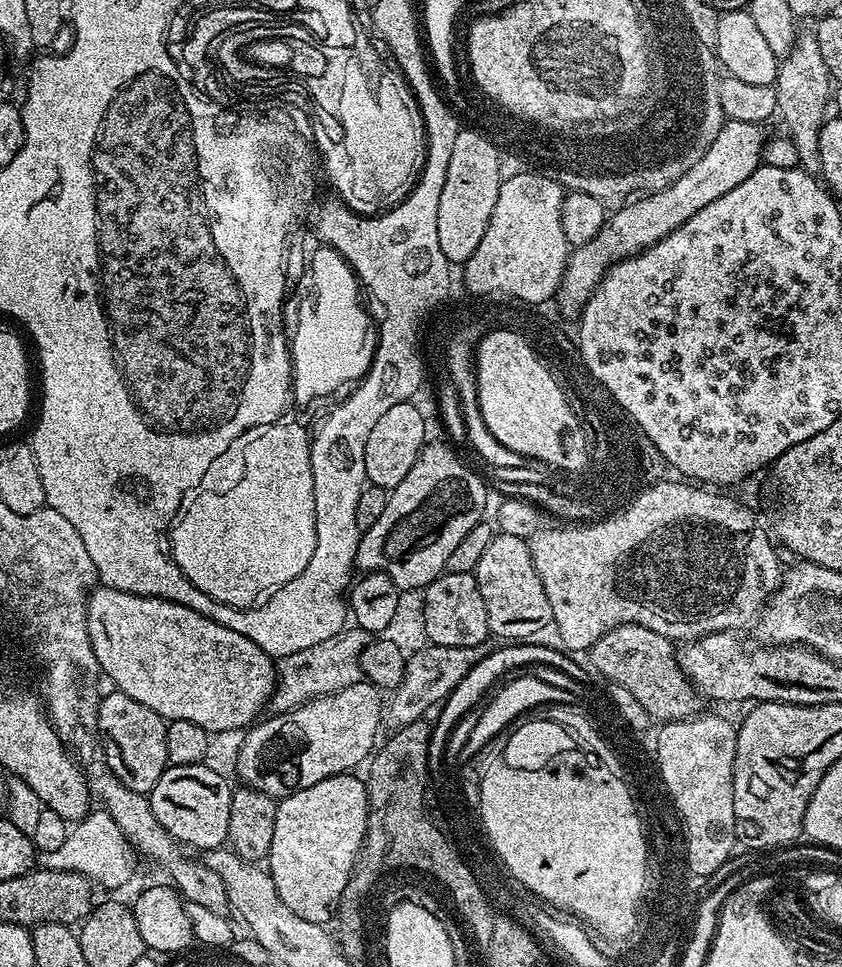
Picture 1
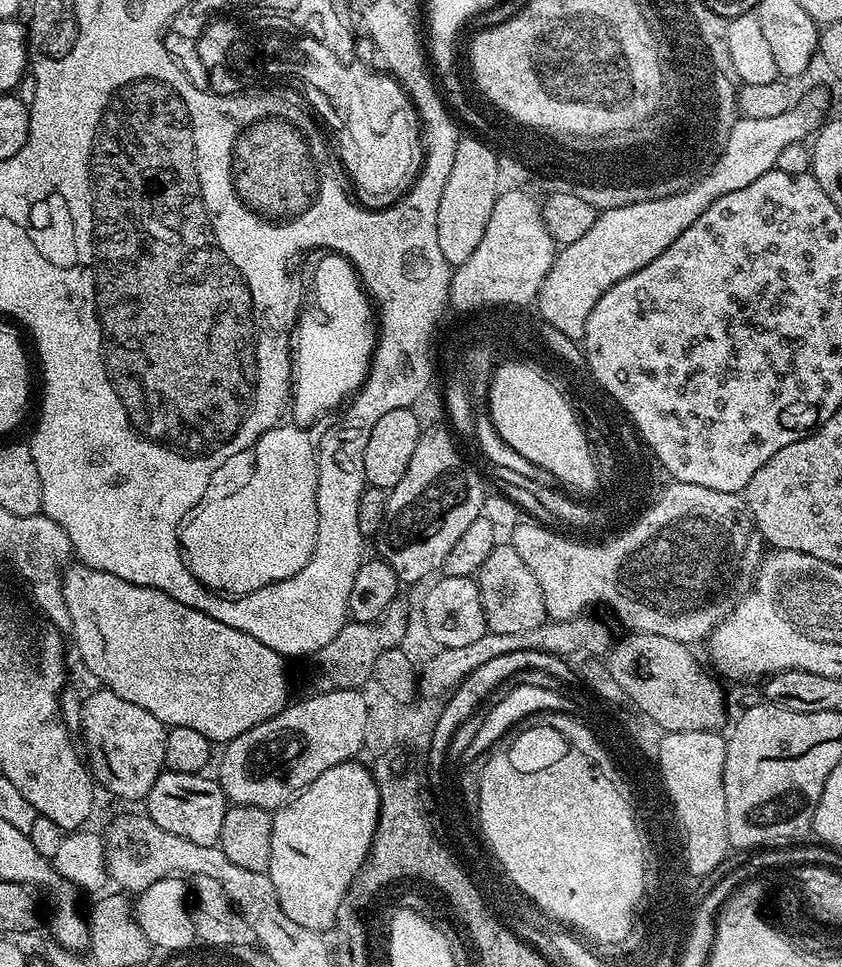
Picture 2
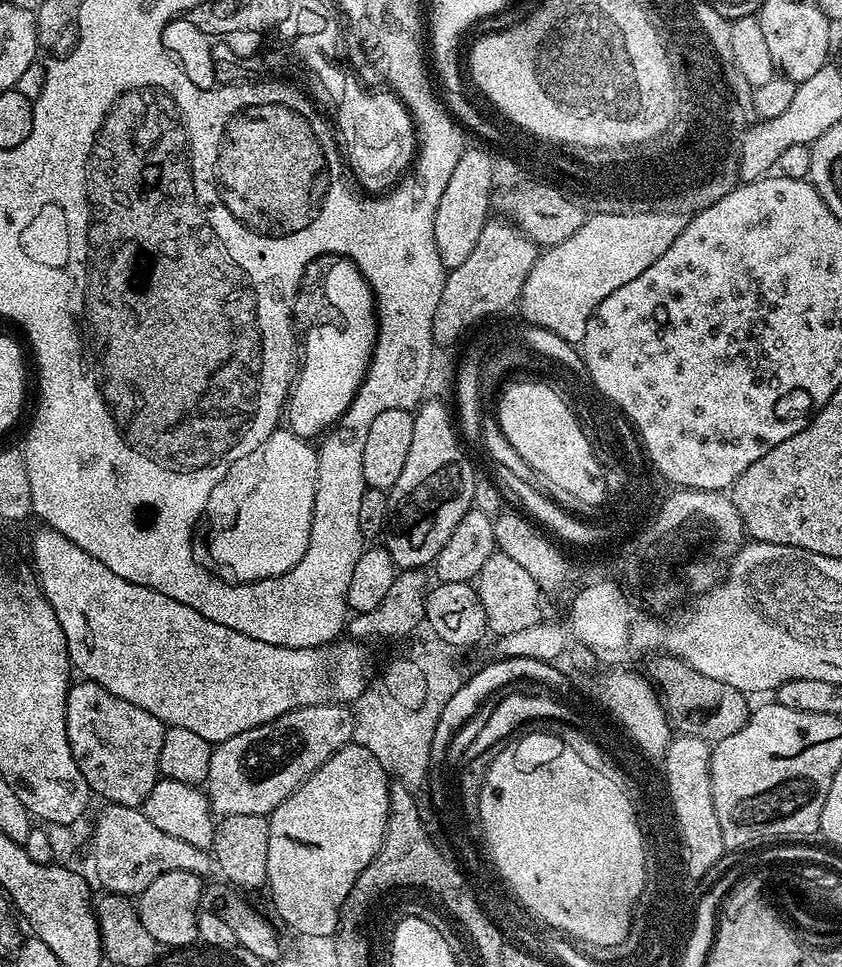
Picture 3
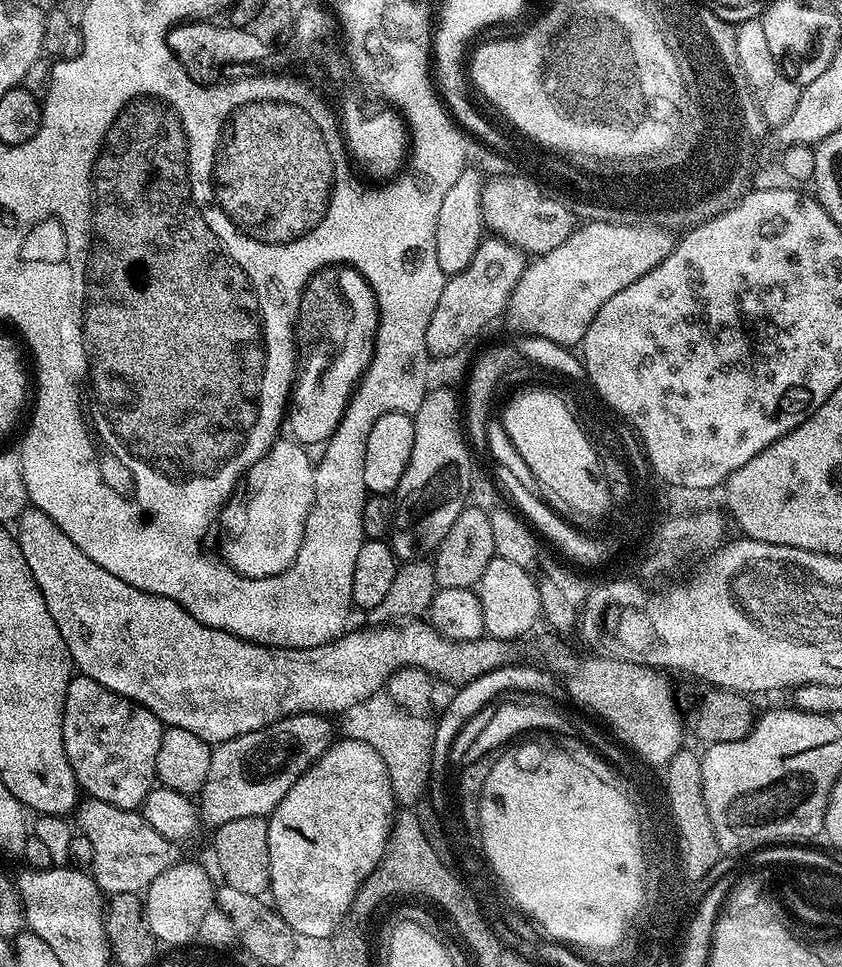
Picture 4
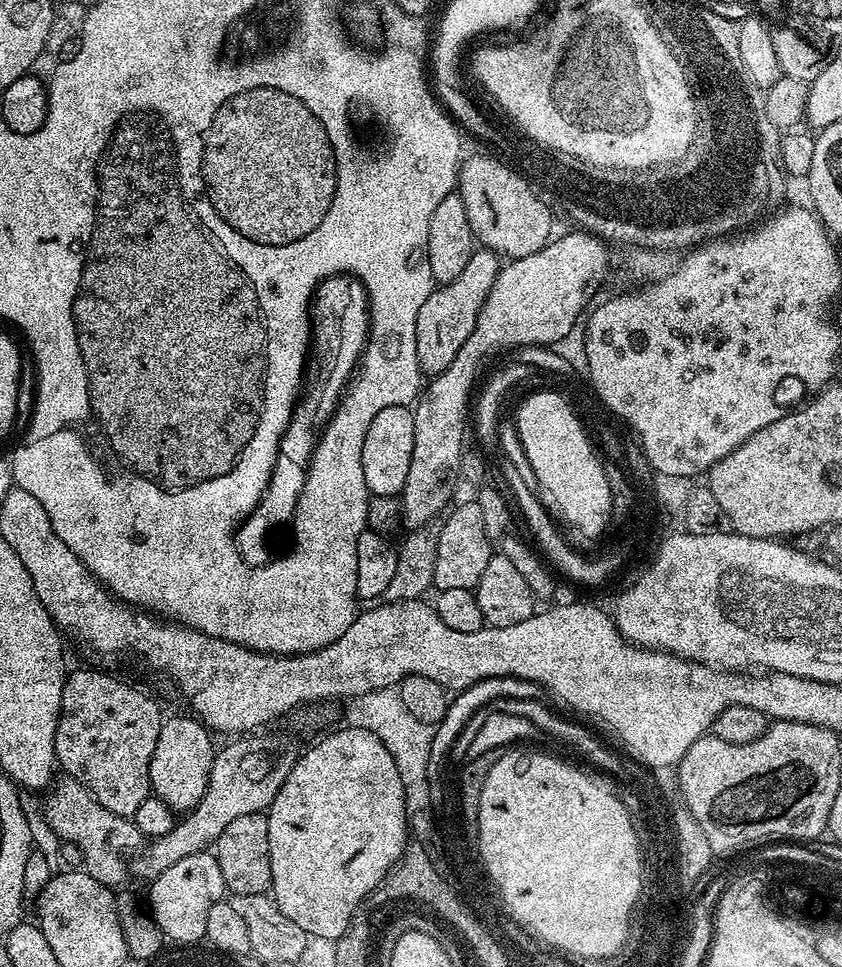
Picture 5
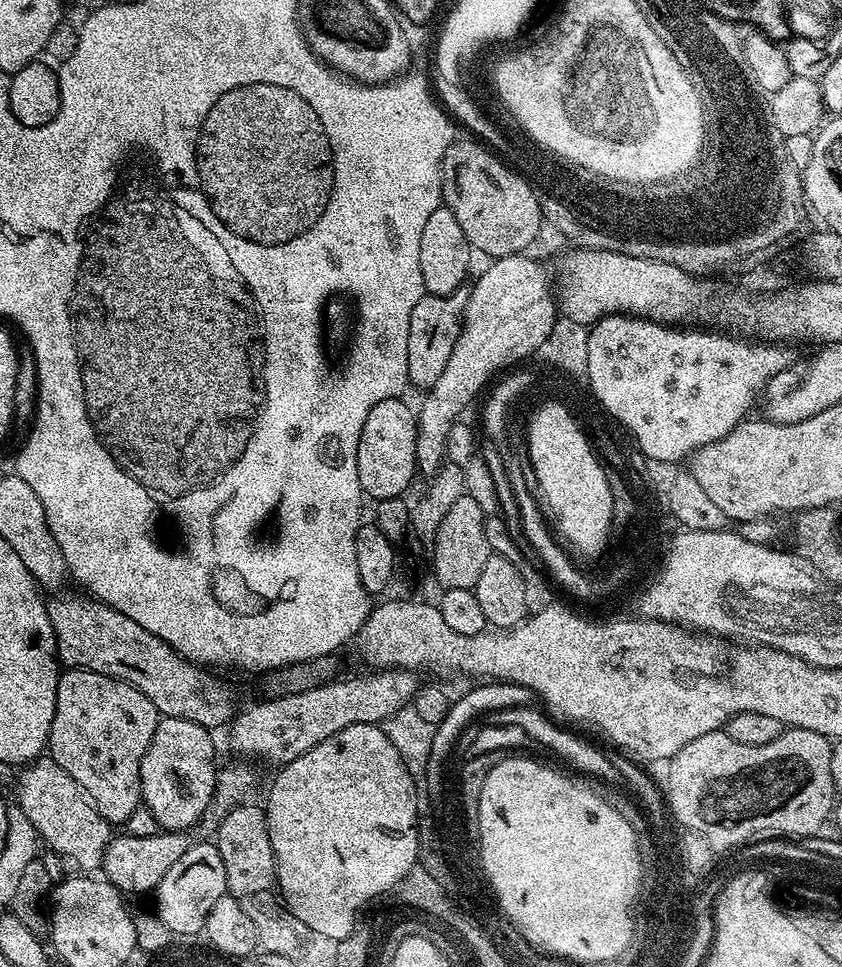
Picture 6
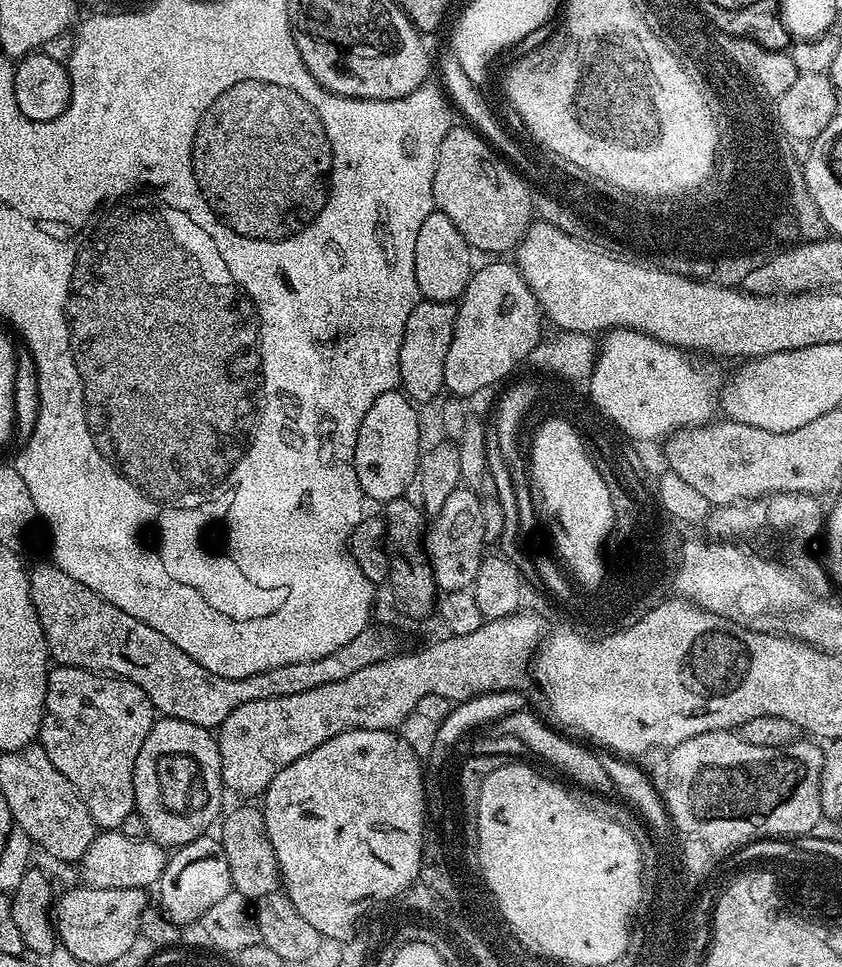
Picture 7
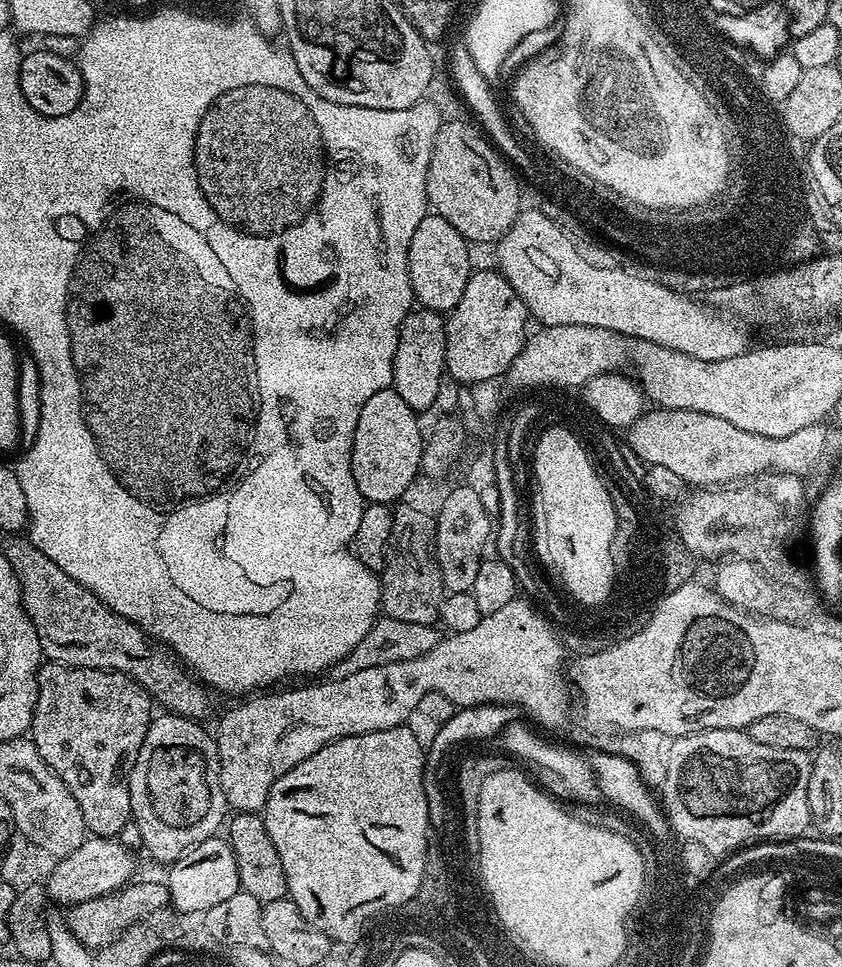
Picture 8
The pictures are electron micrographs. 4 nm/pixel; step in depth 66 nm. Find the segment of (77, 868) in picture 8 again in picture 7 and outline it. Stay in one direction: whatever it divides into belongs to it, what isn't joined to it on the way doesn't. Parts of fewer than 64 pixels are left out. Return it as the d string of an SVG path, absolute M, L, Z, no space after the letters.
M119 830L97 831L94 842L86 850L82 867L83 883L89 888L142 888L159 885L160 875L168 865L169 853L151 838L126 838Z

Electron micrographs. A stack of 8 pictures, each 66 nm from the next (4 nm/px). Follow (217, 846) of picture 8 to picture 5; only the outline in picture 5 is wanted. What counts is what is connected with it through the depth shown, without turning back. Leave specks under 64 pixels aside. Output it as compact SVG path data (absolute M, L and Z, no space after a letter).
M211 851L190 854L182 862L174 862L170 870L158 874L151 881L148 892L150 915L169 941L177 940L180 946L195 946L206 937L206 918L210 918L210 906L225 899L226 889L222 870Z

